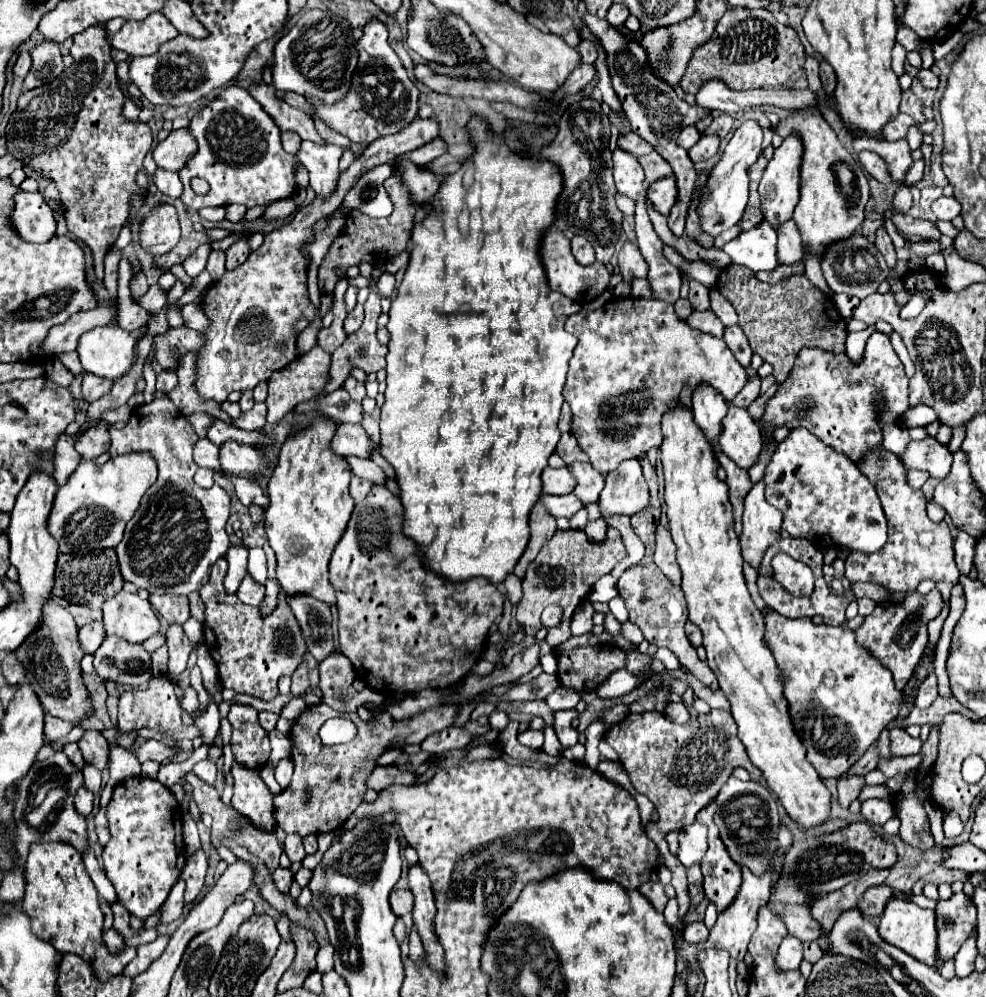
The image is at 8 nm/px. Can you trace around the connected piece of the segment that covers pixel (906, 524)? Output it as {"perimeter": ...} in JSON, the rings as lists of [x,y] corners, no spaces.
{"perimeter":[[[881,447],[881,453],[871,453],[871,457],[865,457],[865,461],[861,461],[861,465],[857,467],[861,469],[861,473],[869,477],[869,481],[877,489],[883,511],[887,515],[889,537],[887,537],[887,543],[877,553],[871,553],[871,555],[851,553],[845,559],[845,577],[851,583],[879,581],[889,591],[897,591],[897,593],[915,591],[923,579],[957,583],[959,569],[953,557],[953,539],[951,539],[949,527],[947,523],[933,523],[927,517],[927,511],[925,511],[927,499],[923,491],[915,491],[907,485],[907,479],[905,479],[907,469],[901,465],[899,457]]]}

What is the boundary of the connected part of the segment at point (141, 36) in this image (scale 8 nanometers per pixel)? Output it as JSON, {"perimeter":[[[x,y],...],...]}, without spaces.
{"perimeter":[[[151,13],[145,21],[125,21],[125,25],[111,37],[115,49],[125,51],[129,57],[153,55],[161,43],[177,35],[177,29],[163,13]]]}

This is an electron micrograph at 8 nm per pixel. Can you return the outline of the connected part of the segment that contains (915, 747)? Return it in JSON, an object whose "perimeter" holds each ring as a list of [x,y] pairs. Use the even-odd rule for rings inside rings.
{"perimeter":[[[891,729],[891,751],[895,757],[905,757],[921,751],[923,741],[911,737],[905,729]]]}

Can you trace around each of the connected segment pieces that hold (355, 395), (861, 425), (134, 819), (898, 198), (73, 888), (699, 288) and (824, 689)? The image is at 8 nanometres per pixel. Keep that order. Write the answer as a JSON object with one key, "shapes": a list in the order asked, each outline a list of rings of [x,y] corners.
{"shapes":[[[[349,377],[349,379],[343,383],[343,387],[345,387],[347,393],[351,395],[351,399],[357,401],[357,403],[361,403],[361,399],[365,397],[365,385],[363,385],[361,381],[357,381],[355,377]]],[[[875,331],[867,339],[865,359],[859,365],[853,365],[847,355],[835,355],[835,353],[823,351],[819,347],[803,347],[797,355],[797,361],[795,361],[795,367],[793,367],[789,379],[785,383],[781,383],[775,397],[769,399],[765,415],[763,415],[763,423],[769,433],[773,433],[773,425],[787,425],[789,429],[805,427],[815,437],[819,437],[823,443],[833,447],[835,451],[847,455],[851,461],[859,461],[869,451],[869,447],[879,447],[879,443],[881,443],[881,427],[877,423],[875,405],[881,407],[881,413],[879,413],[881,421],[889,421],[889,419],[897,421],[909,409],[907,399],[909,399],[907,397],[907,377],[905,377],[899,357],[895,355],[895,351],[889,343],[889,335]]],[[[131,777],[115,785],[113,797],[107,805],[107,819],[109,819],[109,831],[111,841],[103,849],[103,867],[105,875],[115,887],[119,903],[135,917],[147,919],[159,911],[159,907],[165,903],[171,887],[181,877],[181,871],[185,867],[187,855],[183,845],[183,833],[181,833],[181,807],[173,793],[159,783],[157,779],[149,777]]],[[[901,185],[899,191],[895,193],[895,199],[893,199],[893,205],[895,205],[895,211],[901,211],[901,213],[907,213],[909,207],[911,207],[911,191],[909,187]]],[[[35,843],[29,851],[25,865],[25,897],[23,909],[31,919],[33,933],[49,941],[61,953],[73,953],[93,965],[101,981],[123,973],[125,965],[137,955],[133,947],[109,953],[101,939],[103,913],[99,909],[99,895],[85,871],[83,859],[77,849],[67,843]]],[[[687,277],[689,281],[689,301],[691,301],[691,307],[695,311],[707,311],[711,309],[709,307],[709,289],[705,285],[701,285],[699,281]]],[[[745,563],[745,581],[755,607],[765,613],[763,641],[771,649],[779,669],[783,671],[783,681],[785,681],[783,693],[789,703],[789,713],[795,731],[807,749],[807,759],[813,763],[821,779],[831,779],[831,777],[839,779],[855,765],[855,761],[869,749],[869,745],[879,739],[887,723],[897,719],[903,695],[901,691],[895,689],[891,671],[881,661],[877,661],[865,647],[857,643],[853,629],[817,625],[809,617],[789,619],[789,617],[781,617],[775,611],[767,611],[765,601],[761,601],[761,595],[757,591],[757,571],[747,563]]]]}

